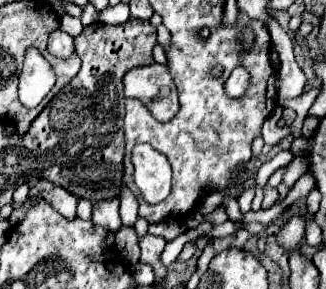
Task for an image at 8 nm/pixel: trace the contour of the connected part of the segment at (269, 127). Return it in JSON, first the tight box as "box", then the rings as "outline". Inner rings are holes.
{"box":[263,108,289,146],"outline":[[[277,108],[267,120],[265,120],[265,124],[263,124],[263,140],[265,140],[265,144],[269,144],[269,146],[275,146],[279,140],[283,140],[283,138],[287,138],[289,136],[289,128],[279,128],[277,126],[277,120],[281,118],[281,108]]]}

